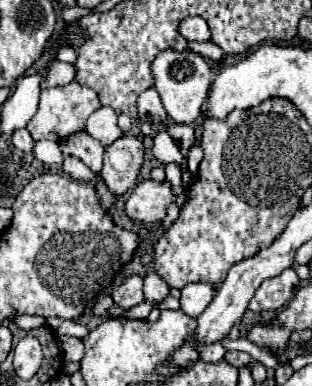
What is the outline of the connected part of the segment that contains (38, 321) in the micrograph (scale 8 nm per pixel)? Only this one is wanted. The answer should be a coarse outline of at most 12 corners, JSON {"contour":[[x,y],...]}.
{"contour":[[18,316],[16,326],[32,330],[44,326],[42,316]]}

